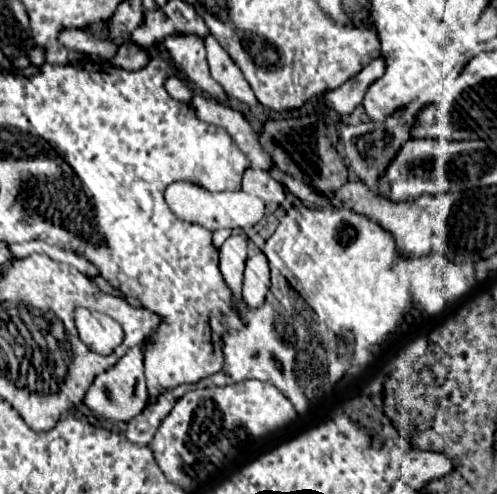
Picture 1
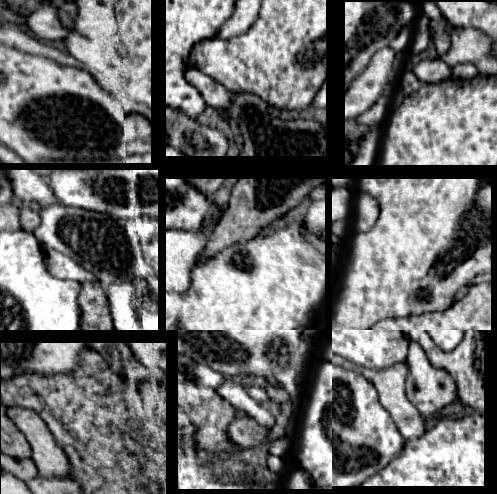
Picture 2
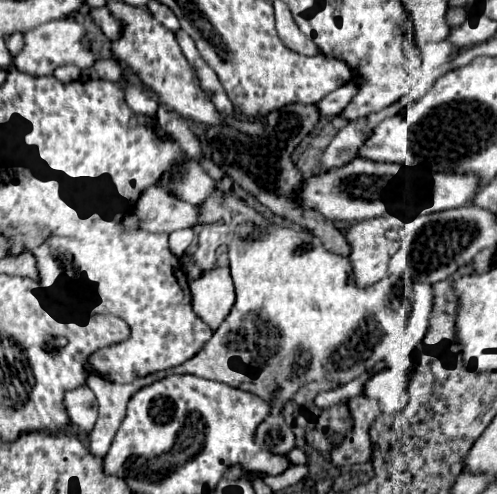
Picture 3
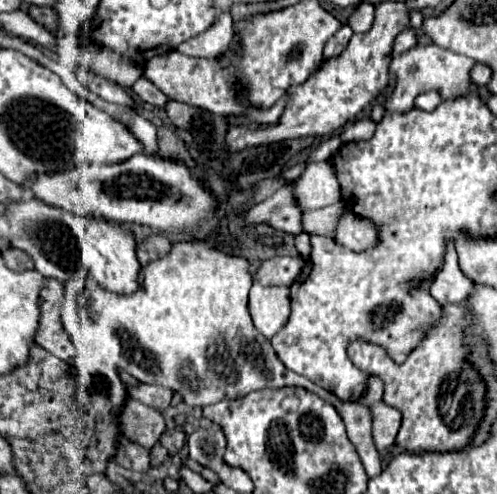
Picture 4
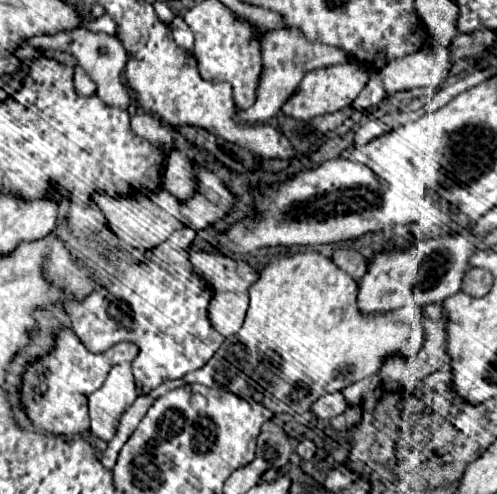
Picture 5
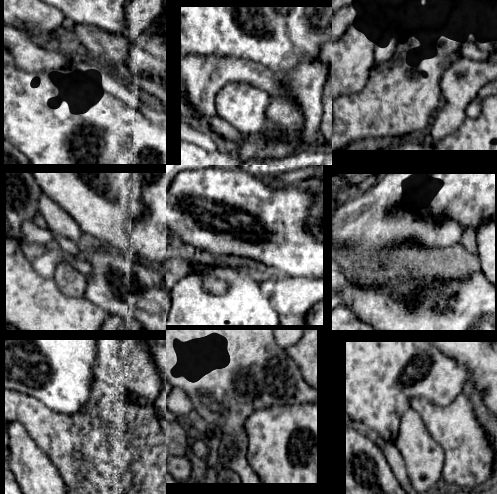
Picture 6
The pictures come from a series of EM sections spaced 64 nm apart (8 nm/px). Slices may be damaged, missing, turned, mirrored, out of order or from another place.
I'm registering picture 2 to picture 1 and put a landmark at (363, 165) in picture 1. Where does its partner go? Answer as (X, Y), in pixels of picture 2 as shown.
(212, 193)

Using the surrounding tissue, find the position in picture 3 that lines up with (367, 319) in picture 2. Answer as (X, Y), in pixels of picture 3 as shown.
(131, 318)

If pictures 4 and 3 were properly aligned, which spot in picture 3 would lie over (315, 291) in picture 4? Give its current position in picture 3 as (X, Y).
(165, 281)

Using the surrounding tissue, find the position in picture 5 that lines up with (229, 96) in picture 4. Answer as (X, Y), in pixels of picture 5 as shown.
(284, 100)

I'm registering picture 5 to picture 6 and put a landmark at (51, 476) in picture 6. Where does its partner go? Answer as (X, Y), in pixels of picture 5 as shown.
(468, 473)

